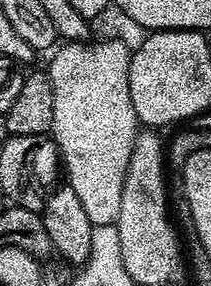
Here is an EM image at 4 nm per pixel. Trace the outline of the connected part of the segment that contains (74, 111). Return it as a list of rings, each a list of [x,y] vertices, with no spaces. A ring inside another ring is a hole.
[[[118,38],[111,42],[93,42],[87,44],[85,41],[67,41],[59,45],[53,51],[54,59],[48,65],[48,73],[52,84],[52,100],[56,104],[52,111],[52,137],[58,145],[60,166],[64,171],[65,181],[72,192],[76,192],[88,220],[96,226],[115,224],[120,214],[121,188],[129,157],[132,156],[134,140],[140,131],[140,123],[132,108],[132,96],[128,92],[131,47],[126,47]]]

